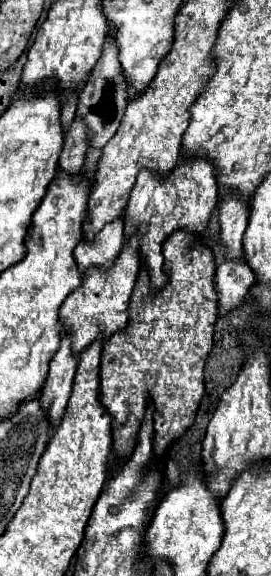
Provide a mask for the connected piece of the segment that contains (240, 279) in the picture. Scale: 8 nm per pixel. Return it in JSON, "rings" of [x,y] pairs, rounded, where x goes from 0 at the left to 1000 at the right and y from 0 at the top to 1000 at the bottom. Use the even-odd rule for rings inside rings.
{"rings":[[[900,444],[871,451],[834,448],[797,469],[797,507],[812,514],[812,538],[834,542],[871,535],[937,486],[937,469],[915,462]]]}

